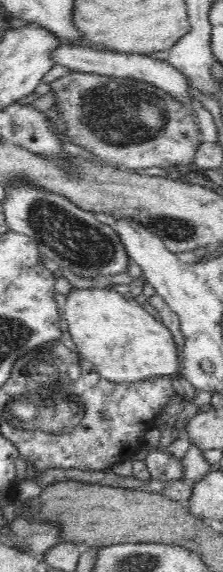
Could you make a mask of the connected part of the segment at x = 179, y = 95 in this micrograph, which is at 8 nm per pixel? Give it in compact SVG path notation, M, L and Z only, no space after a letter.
M61 44L61 47L57 47L51 54L51 60L55 64L68 67L74 72L113 76L114 78L133 79L141 82L145 81L173 95L175 99L183 103L184 107L188 107L191 110L191 105L189 104L191 96L189 96L190 91L186 77L180 71L177 71L177 68L167 63L167 61L155 60L143 54L97 51L93 47L77 47L69 44Z

